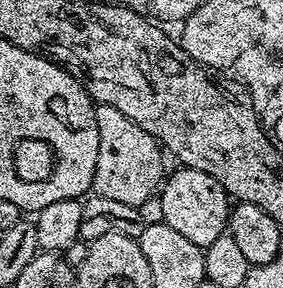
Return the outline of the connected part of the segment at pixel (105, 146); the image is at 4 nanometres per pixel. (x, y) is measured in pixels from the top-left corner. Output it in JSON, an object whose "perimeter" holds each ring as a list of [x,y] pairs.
{"perimeter":[[[96,103],[95,108],[96,120],[100,126],[98,165],[92,182],[95,194],[110,201],[122,201],[125,205],[141,207],[147,199],[157,194],[165,174],[164,159],[160,156],[161,144],[150,133],[146,133],[146,129],[130,121],[130,117],[118,113],[114,105]]]}

